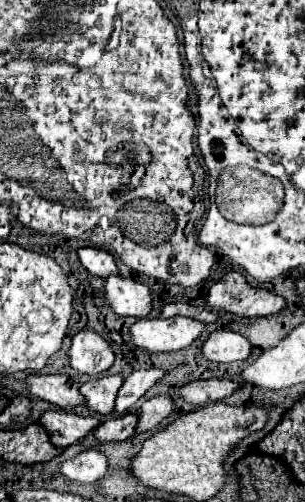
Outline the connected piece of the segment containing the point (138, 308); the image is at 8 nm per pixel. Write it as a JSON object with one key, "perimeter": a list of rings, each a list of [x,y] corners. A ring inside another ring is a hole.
{"perimeter":[[[109,276],[105,280],[107,302],[117,316],[137,316],[145,318],[153,308],[153,298],[149,286],[121,276]]]}

